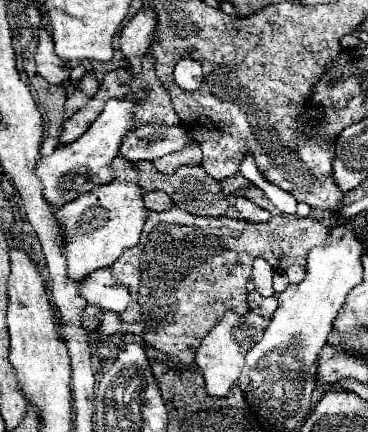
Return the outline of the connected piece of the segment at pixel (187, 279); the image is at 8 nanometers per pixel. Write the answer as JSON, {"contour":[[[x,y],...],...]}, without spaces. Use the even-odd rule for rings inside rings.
{"contour":[[[172,206],[164,212],[148,212],[144,230],[140,234],[138,246],[126,250],[112,266],[114,278],[130,290],[130,306],[120,314],[122,322],[142,322],[142,340],[146,346],[156,348],[166,354],[168,360],[184,370],[194,364],[194,354],[198,342],[206,336],[222,318],[222,314],[234,310],[236,314],[250,312],[247,303],[246,282],[252,280],[254,258],[264,258],[274,270],[284,270],[292,264],[306,266],[306,254],[326,242],[330,236],[328,228],[316,218],[292,218],[292,216],[272,216],[266,224],[252,224],[246,220],[236,220],[228,216],[192,216],[190,212]]]}

